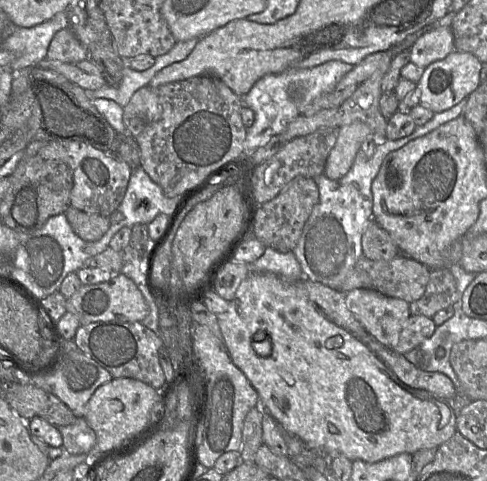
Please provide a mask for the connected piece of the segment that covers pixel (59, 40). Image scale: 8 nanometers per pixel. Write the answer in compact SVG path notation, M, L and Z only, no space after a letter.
M67 27L54 35L45 58L63 63L77 63L88 59L88 50Z

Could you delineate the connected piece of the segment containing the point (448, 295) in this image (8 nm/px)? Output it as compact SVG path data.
M449 268L431 269L424 294L409 305L410 315L433 318L442 309L458 306L461 296Z

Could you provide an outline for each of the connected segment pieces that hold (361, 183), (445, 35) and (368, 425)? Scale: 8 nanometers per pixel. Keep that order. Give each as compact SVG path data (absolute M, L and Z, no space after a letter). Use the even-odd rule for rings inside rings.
M467 98L433 117L423 126L416 126L408 136L398 140L387 140L375 146L371 158L358 151L350 170L339 180L330 180L324 174L314 179L319 190L319 203L314 206L306 221L298 244L293 249L304 278L321 283L331 289L339 290L341 284L354 268L356 262L363 256L361 237L369 222L373 219L372 182L377 176L384 158L392 151L398 150L410 141L424 136L439 126L462 115Z
M440 27L431 29L415 41L409 50L409 59L411 63L426 68L453 51L455 44L451 27Z
M251 272L239 285L234 299L229 301L228 309L217 315L225 349L233 364L239 368L256 390L265 410L275 419L283 432L302 440L308 447L319 449L328 456L343 455L350 459L376 463L392 456L409 453L413 455L421 449L437 449L447 442L457 431L457 416L449 405L449 400L419 389L413 389L385 366L385 364L358 338L349 331L337 326L319 314L309 301L303 281L286 282L271 273Z

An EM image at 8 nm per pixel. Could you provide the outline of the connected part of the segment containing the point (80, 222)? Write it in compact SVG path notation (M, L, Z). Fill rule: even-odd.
M69 206L65 212L73 232L82 240L97 241L110 227L109 217L95 213L86 213Z

